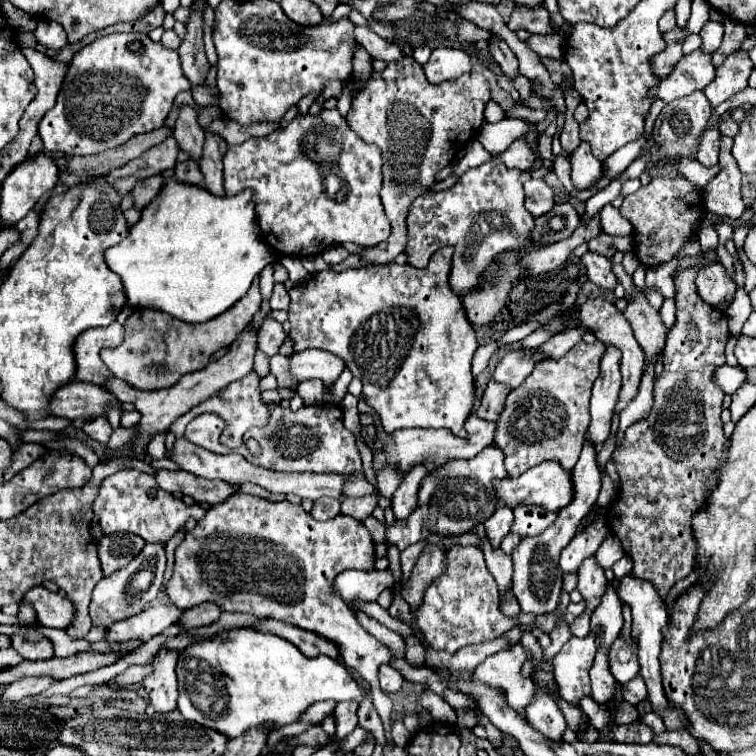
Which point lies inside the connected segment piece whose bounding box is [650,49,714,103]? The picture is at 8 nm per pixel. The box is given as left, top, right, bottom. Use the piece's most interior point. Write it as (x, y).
(695, 71)

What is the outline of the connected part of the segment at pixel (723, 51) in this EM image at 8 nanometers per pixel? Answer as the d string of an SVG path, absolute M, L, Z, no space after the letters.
M725 18L723 21L724 36L719 49L714 55L714 65L722 63L724 57L740 49L741 44L747 38L745 24L732 18Z

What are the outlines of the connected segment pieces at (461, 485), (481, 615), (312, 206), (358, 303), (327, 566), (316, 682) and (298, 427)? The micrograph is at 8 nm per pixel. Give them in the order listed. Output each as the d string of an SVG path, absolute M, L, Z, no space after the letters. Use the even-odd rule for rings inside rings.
M488 447L482 455L474 459L460 459L448 461L434 473L430 473L420 491L418 491L418 507L406 521L396 521L386 531L386 543L396 545L404 551L408 545L424 541L430 533L464 533L478 523L484 523L496 509L494 491L490 491L490 479L506 477L504 469L504 455L498 447Z
M452 547L446 551L448 567L442 577L438 577L424 595L422 607L412 615L424 641L438 651L456 653L458 649L474 643L484 643L500 637L504 631L516 625L530 625L536 617L520 613L518 617L506 617L498 607L498 585L490 575L484 555L478 547Z
M322 109L318 115L296 115L286 127L272 131L266 137L254 137L240 145L228 149L224 157L224 187L226 195L236 195L246 189L254 195L258 225L266 243L278 255L294 255L294 257L308 257L318 255L326 247L336 243L356 243L362 247L374 247L388 239L390 235L390 221L384 213L380 201L380 187L382 187L382 153L376 145L364 143L346 123L346 119L338 113L338 109ZM338 139L340 155L336 159L336 175L344 181L340 195L328 197L324 179L326 171L312 161L314 147L332 147L330 141Z
M442 247L432 255L426 269L388 263L346 269L340 273L320 271L310 275L302 285L290 289L292 301L288 307L288 321L292 329L288 337L292 339L294 353L316 347L338 355L352 377L362 381L362 397L378 413L388 435L408 427L444 427L458 437L466 437L464 421L474 405L474 377L470 363L478 343L460 297L450 291L450 259L452 247Z
M236 493L228 501L208 509L198 525L186 533L186 539L176 549L174 573L166 587L166 595L180 609L190 609L194 605L210 601L216 603L220 611L272 617L330 639L342 653L346 665L358 671L370 683L372 691L376 691L380 689L378 669L380 665L390 663L394 659L394 653L384 643L374 639L368 631L364 631L342 597L334 593L336 575L346 569L370 571L374 567L374 561L374 541L368 529L352 517L338 515L328 521L316 521L300 505L292 505L288 501L268 503L252 495Z
M230 629L226 633L226 641L218 637L214 641L200 643L198 647L188 647L186 651L182 651L178 661L178 679L180 675L184 679L184 671L180 665L188 659L208 663L212 671L220 675L220 679L218 685L204 685L204 689L180 683L178 711L184 715L186 721L194 721L202 727L214 729L230 739L240 737L250 729L272 731L282 725L296 723L300 715L316 701L346 701L354 699L354 695L362 695L358 683L338 661L326 655L308 659L298 651L298 647L270 633Z
M270 405L270 423L262 429L254 427L246 431L246 439L254 437L260 443L262 453L252 457L242 445L236 451L250 463L286 473L336 473L346 477L342 495L344 497L364 497L374 495L376 487L362 473L362 459L358 451L358 435L344 427L344 413L338 405L314 405L302 407L298 411L282 409L280 405Z

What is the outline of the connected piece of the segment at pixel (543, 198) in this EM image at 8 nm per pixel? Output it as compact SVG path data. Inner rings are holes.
M526 179L524 191L526 191L526 203L524 205L534 217L546 215L556 203L554 191L544 179Z

